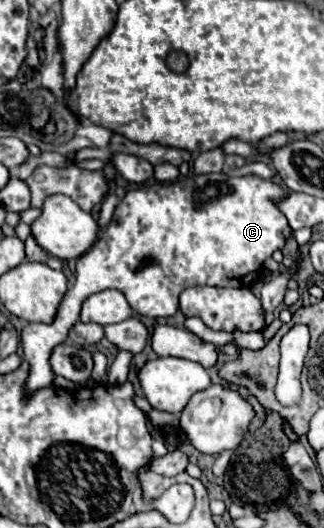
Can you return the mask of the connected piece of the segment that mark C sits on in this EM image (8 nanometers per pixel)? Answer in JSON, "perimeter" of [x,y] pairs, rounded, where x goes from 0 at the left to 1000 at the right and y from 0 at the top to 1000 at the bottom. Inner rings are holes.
{"perimeter":[[[645,328],[596,335],[559,335],[528,350],[454,347],[429,358],[392,362],[392,369],[361,384],[336,430],[312,453],[262,475],[238,494],[238,532],[207,551],[201,566],[182,578],[176,600],[157,616],[139,612],[83,612],[65,627],[71,676],[90,688],[90,710],[71,729],[71,744],[90,748],[114,737],[164,729],[164,703],[151,691],[157,665],[207,642],[213,623],[244,608],[244,589],[256,570],[318,547],[367,547],[386,555],[410,589],[448,600],[528,600],[552,585],[552,559],[571,544],[596,540],[670,540],[670,544],[756,544],[781,540],[824,487],[843,475],[873,472],[880,453],[904,434],[892,430],[886,411],[861,400],[861,381],[886,377],[892,362],[867,358],[843,343],[818,343],[793,331],[701,335],[688,328]]]}

